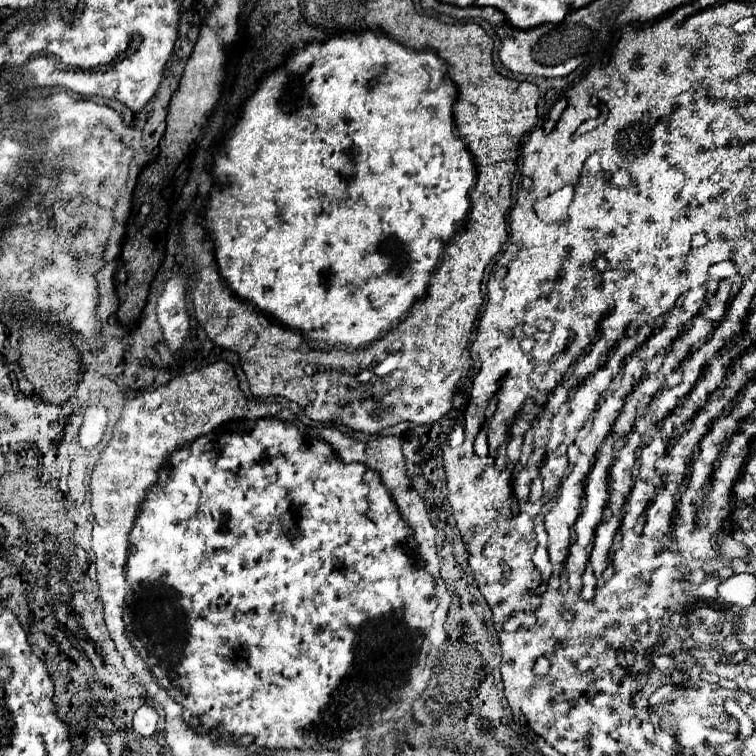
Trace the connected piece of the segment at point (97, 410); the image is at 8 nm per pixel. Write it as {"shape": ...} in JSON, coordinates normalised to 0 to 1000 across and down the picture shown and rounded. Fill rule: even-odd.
{"shape":[[[118,537],[112,545],[112,556],[104,569],[104,585],[110,593],[123,593],[134,585],[136,571],[139,571],[139,542],[134,537]]]}

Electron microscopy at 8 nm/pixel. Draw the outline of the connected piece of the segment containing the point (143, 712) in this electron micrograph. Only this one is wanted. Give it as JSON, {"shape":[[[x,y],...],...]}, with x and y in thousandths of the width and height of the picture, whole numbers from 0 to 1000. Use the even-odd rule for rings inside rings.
{"shape":[[[189,931],[181,942],[179,942],[179,947],[176,947],[176,966],[184,971],[184,974],[200,974],[200,971],[205,971],[205,966],[208,966],[208,952],[210,952],[210,947],[208,947],[208,942],[205,942],[205,937],[202,934],[197,934],[197,931]]]}

